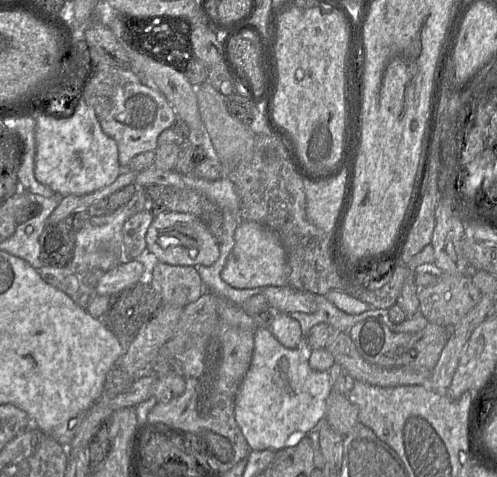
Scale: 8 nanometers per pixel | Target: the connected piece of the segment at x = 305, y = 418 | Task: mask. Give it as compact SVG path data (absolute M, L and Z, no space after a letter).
M258 327L255 331L251 364L236 395L235 419L251 450L279 451L297 445L326 416L326 400L331 391L329 371L313 370L309 360L298 348L286 348L273 336L270 329Z

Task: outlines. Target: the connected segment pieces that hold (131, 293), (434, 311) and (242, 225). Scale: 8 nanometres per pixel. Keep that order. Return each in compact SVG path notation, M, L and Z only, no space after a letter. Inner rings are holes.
M148 251L141 256L146 270L141 280L117 295L116 301L102 317L115 334L136 334L158 312L162 296L152 282L154 256Z
M443 274L434 285L418 287L421 313L430 323L445 327L457 325L481 298L470 276Z
M240 221L234 234L235 245L222 269L221 277L230 286L248 289L288 285L290 268L279 235L269 227L254 221Z

